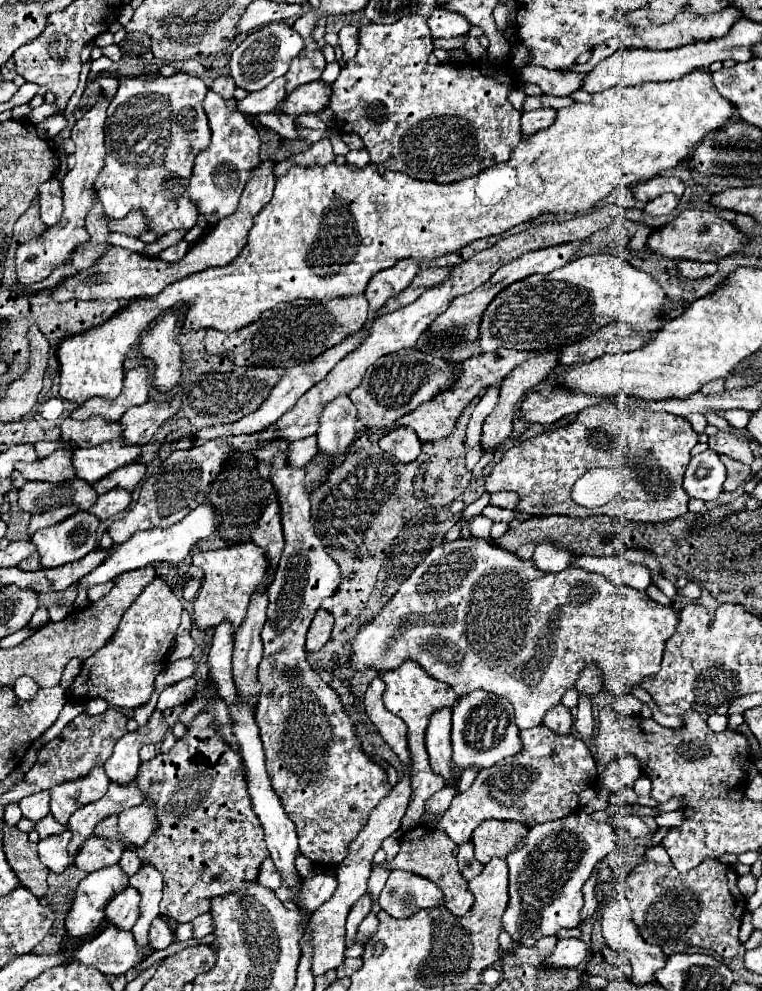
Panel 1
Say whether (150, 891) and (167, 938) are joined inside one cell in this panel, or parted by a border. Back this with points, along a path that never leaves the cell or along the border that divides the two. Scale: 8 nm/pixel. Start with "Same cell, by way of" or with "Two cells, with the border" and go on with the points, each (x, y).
Two cells, with the border (155, 951), (154, 948), (150, 946), (149, 943), (149, 931), (152, 922), (160, 915)

